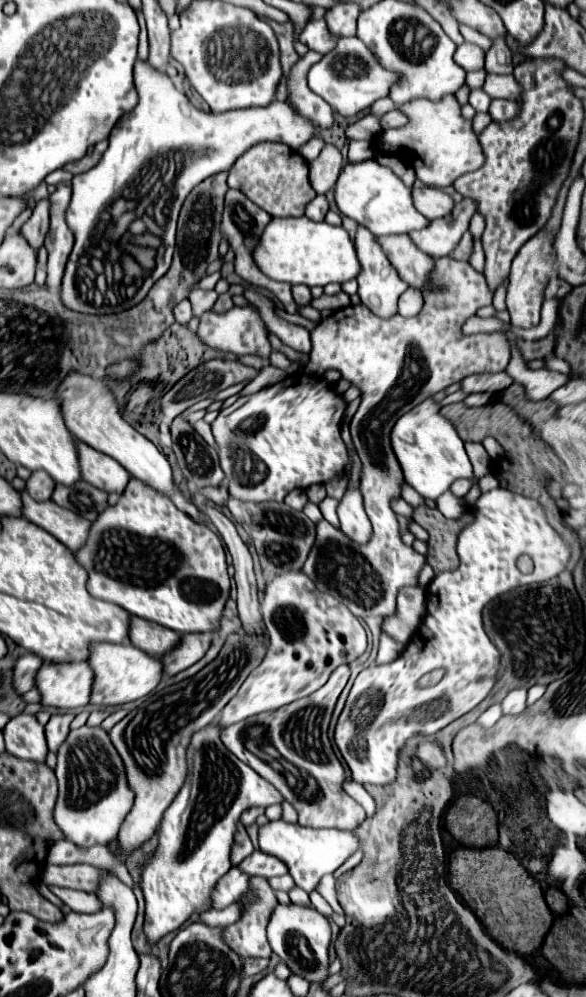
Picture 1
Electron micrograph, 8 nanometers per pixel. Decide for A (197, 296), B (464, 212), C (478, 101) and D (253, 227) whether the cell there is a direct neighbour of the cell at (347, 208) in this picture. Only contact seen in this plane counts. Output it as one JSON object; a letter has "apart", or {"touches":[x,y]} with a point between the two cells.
{"A":"apart","B":{"touches":[420,229]},"C":"apart","D":"apart"}

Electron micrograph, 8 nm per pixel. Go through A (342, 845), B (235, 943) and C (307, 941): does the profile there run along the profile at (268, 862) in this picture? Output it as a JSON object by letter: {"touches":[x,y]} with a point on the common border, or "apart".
{"A":{"touches":[276,857]},"B":{"touches":[259,875]},"C":"apart"}

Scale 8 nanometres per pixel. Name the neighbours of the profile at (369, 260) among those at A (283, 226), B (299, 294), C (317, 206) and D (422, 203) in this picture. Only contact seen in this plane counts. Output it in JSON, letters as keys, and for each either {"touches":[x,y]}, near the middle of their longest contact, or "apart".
{"A":{"touches":[357,260]},"B":"apart","C":"apart","D":"apart"}

